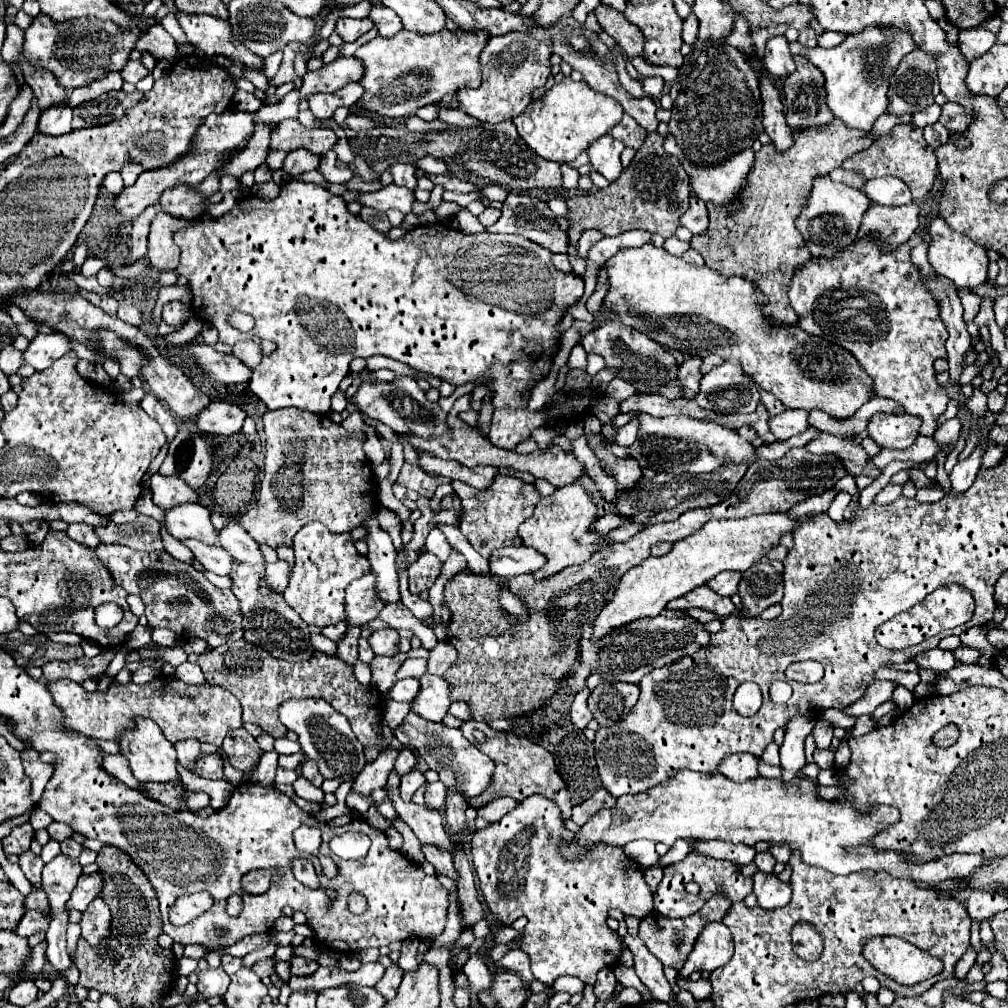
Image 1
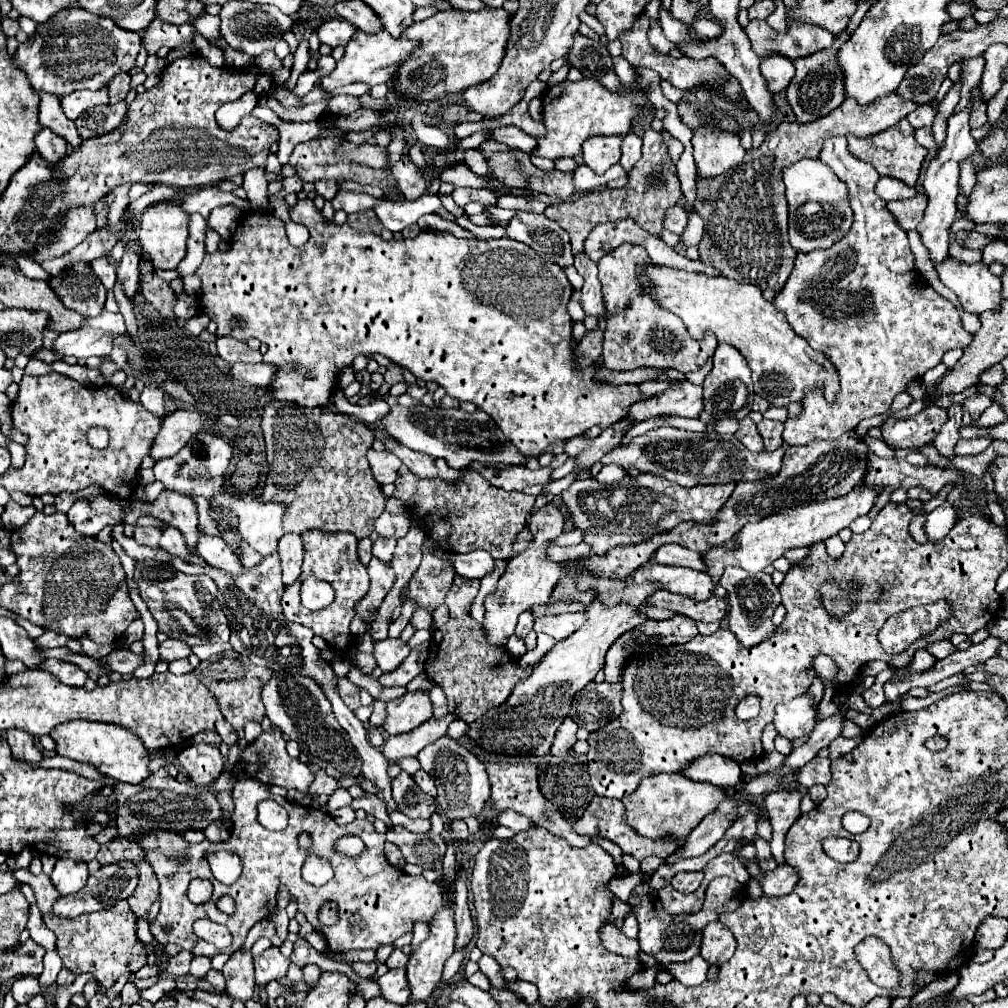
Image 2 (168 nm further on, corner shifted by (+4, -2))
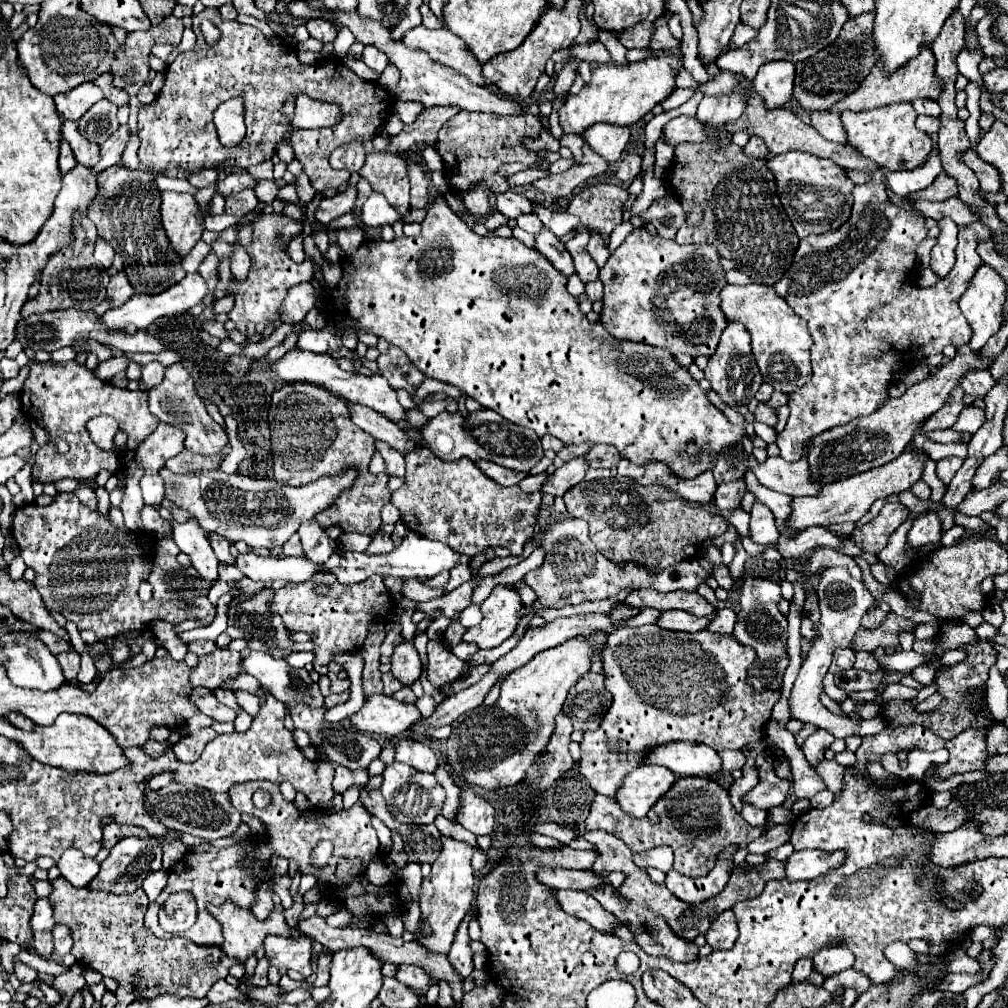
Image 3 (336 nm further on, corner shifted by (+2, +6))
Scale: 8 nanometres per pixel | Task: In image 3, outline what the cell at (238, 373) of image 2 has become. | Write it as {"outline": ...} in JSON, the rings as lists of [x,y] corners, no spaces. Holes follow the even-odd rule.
{"outline":[[[291,348],[283,358],[271,362],[271,370],[285,382],[309,382],[309,384],[317,384],[317,386],[325,386],[329,392],[341,396],[343,400],[347,400],[349,404],[363,404],[369,406],[381,414],[385,414],[389,420],[399,422],[405,420],[405,410],[399,406],[397,402],[397,394],[393,388],[389,388],[387,380],[381,374],[371,374],[371,376],[363,376],[363,374],[355,374],[355,372],[345,372],[339,368],[339,362],[335,356],[329,354],[317,354],[317,352],[307,352],[307,350],[299,350],[299,348]]]}

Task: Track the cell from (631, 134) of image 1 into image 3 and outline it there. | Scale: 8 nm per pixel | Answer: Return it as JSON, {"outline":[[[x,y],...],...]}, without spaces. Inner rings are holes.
{"outline":[[[629,152],[629,154],[621,160],[621,164],[619,164],[619,168],[617,168],[617,178],[619,178],[625,186],[629,186],[631,180],[633,180],[635,176],[639,176],[639,172],[641,172],[641,156],[635,154],[635,152]]]}

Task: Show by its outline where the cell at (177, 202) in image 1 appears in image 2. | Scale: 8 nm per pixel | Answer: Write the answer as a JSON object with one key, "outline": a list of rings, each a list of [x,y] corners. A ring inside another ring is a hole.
{"outline":[[[207,186],[207,188],[201,188],[197,194],[187,196],[187,198],[181,202],[181,208],[183,208],[187,214],[199,212],[203,218],[209,218],[209,214],[211,214],[213,208],[229,206],[229,204],[233,204],[233,206],[239,208],[241,212],[247,212],[247,210],[249,210],[249,202],[247,202],[247,200],[241,200],[241,198],[237,198],[237,196],[231,194],[231,192],[221,192],[217,186]]]}

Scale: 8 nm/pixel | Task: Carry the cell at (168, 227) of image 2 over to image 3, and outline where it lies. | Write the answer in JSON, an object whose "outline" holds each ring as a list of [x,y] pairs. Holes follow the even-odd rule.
{"outline":[[[163,192],[161,194],[161,222],[167,240],[179,258],[187,256],[203,232],[203,214],[199,212],[191,194]]]}

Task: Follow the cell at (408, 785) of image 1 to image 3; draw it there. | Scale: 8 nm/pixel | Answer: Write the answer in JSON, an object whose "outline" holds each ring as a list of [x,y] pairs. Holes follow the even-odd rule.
{"outline":[[[393,762],[383,770],[381,792],[391,808],[391,814],[397,816],[399,822],[413,822],[413,824],[431,824],[435,816],[441,814],[441,806],[445,800],[445,790],[439,786],[433,774],[419,772],[401,762]]]}

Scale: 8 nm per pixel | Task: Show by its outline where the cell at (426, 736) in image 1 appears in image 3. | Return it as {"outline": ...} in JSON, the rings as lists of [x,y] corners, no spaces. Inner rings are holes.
{"outline":[[[459,786],[461,788],[461,798],[463,798],[463,806],[459,808],[457,814],[457,822],[463,824],[469,832],[473,834],[491,834],[493,832],[493,806],[479,796],[473,786]]]}

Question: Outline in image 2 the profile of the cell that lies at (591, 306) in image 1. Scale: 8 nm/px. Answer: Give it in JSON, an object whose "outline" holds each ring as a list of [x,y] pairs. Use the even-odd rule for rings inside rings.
{"outline":[[[623,244],[599,260],[599,280],[603,284],[603,302],[607,310],[607,326],[603,340],[603,362],[609,370],[635,370],[643,366],[675,368],[679,372],[699,370],[715,352],[717,338],[705,332],[701,340],[691,338],[679,316],[665,310],[647,288],[651,280],[639,274],[639,268],[651,266],[647,250],[635,244]]]}

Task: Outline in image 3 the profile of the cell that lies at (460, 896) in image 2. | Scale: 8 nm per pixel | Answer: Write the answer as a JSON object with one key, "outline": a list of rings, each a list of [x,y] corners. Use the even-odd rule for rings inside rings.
{"outline":[[[467,912],[465,918],[461,920],[459,928],[457,928],[457,934],[455,934],[455,940],[453,940],[453,946],[451,946],[451,952],[449,952],[449,962],[453,964],[455,970],[459,970],[459,974],[465,978],[473,972],[473,952],[471,952],[471,938],[469,938],[469,922],[473,920],[473,914]]]}

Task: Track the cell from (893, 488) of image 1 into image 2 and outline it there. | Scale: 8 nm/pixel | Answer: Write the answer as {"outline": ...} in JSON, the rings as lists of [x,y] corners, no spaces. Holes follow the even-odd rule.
{"outline":[[[977,436],[977,438],[971,438],[971,440],[959,440],[959,444],[957,444],[957,454],[959,454],[959,456],[981,454],[991,442],[993,442],[991,436]]]}

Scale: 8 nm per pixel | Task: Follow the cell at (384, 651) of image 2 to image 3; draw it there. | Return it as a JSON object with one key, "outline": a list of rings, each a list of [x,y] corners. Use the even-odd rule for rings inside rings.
{"outline":[[[405,640],[395,646],[391,654],[391,674],[405,686],[421,676],[421,660],[413,646],[413,640]]]}

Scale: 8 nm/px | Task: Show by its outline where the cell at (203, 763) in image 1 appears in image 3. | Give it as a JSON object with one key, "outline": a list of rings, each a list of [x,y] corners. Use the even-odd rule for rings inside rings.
{"outline":[[[205,728],[205,730],[199,730],[195,734],[189,734],[185,738],[181,738],[175,746],[173,746],[173,752],[175,756],[181,760],[181,762],[195,762],[203,748],[215,738],[215,730],[213,728]]]}

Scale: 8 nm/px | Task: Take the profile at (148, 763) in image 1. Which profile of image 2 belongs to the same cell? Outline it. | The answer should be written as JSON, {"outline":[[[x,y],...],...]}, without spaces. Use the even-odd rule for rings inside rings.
{"outline":[[[69,720],[53,728],[51,738],[55,740],[55,752],[59,756],[71,758],[81,764],[91,764],[103,776],[117,778],[119,782],[127,782],[127,784],[139,784],[149,776],[147,750],[143,748],[143,742],[137,736],[131,736],[131,732],[127,732],[127,728],[99,724],[99,722]]]}

